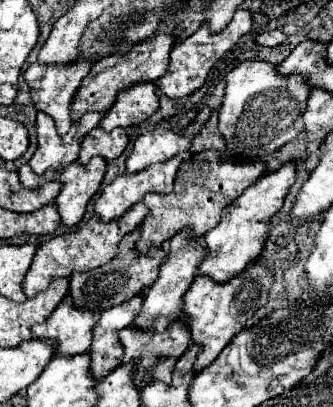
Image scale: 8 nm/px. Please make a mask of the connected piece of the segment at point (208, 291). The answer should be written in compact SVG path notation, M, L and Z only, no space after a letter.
M248 265L240 275L230 279L230 283L218 285L212 279L206 279L206 275L198 275L190 289L184 295L184 307L180 321L186 323L186 327L192 333L192 343L202 347L202 355L194 363L194 373L200 373L206 369L220 351L244 329L246 321L254 317L268 299L268 289L272 285L272 273L264 265Z

